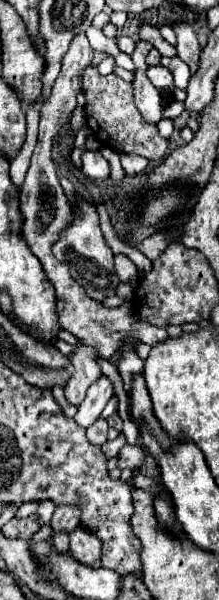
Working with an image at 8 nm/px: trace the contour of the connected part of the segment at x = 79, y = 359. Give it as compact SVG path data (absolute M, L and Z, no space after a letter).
M78 343L74 351L68 355L68 359L74 367L74 373L64 387L64 395L72 405L80 405L80 401L84 401L88 387L102 377L102 369L100 369L102 357L96 351L96 347Z

